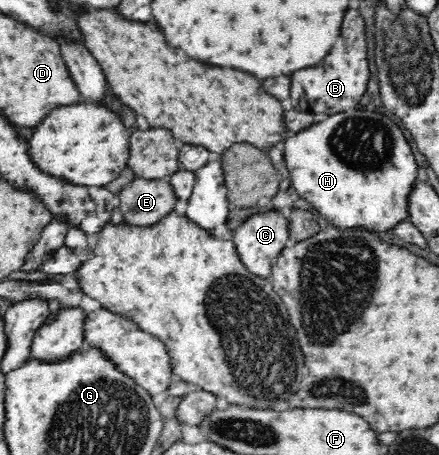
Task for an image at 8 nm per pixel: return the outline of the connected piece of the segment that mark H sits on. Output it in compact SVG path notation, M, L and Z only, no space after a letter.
M346 110L345 112L338 113L336 116L330 116L328 120L320 122L320 124L314 124L312 128L304 130L302 134L296 134L294 138L287 140L285 143L285 161L288 168L292 185L297 190L297 193L310 202L310 204L318 210L324 220L329 223L329 227L336 227L337 229L342 228L364 228L364 231L368 232L394 232L399 224L411 220L410 202L411 196L414 195L414 190L418 186L418 182L423 181L418 178L418 162L410 149L410 144L406 140L406 136L402 134L402 130L390 120L386 118L384 113L376 114L376 112L366 112L366 110Z

